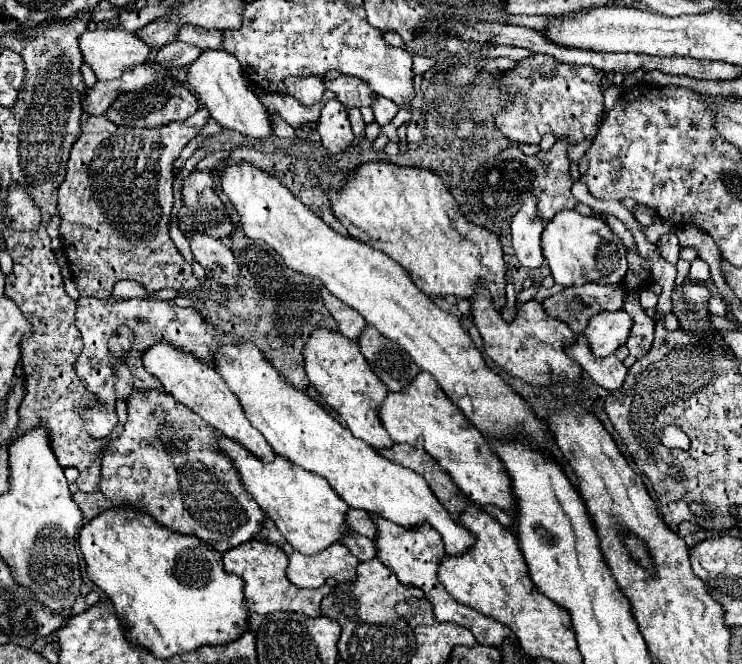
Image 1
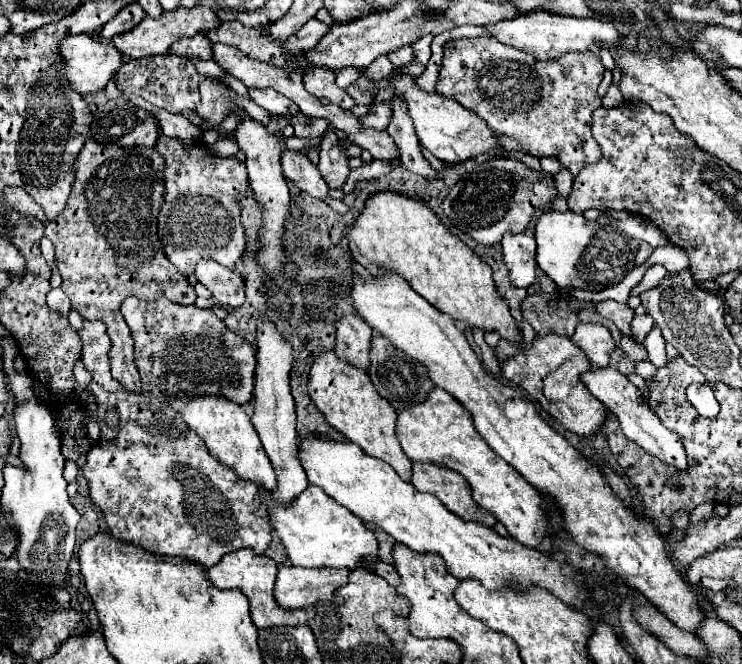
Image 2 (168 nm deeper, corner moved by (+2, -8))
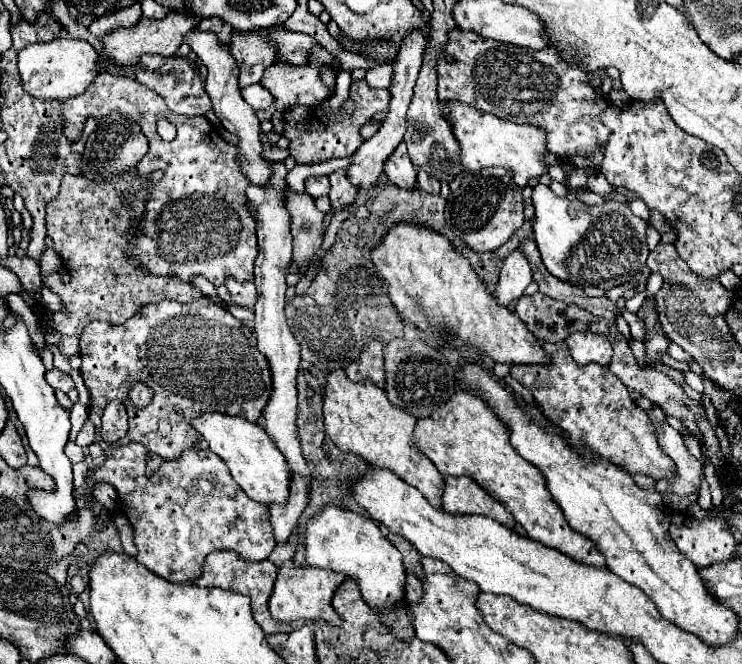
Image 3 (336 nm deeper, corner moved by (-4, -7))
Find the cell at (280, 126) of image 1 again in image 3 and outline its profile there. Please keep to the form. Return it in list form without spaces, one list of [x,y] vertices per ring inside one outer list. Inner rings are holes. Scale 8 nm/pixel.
[[[309,177],[305,181],[305,191],[317,199],[317,197],[323,197],[329,193],[329,179],[327,177]]]

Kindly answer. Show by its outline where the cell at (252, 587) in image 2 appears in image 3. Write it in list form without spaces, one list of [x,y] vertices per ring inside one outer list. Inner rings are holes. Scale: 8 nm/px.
[[[215,551],[207,557],[207,563],[203,565],[203,575],[199,575],[199,579],[193,581],[193,585],[199,587],[221,587],[227,591],[235,591],[235,593],[243,593],[249,595],[251,599],[251,607],[253,607],[253,617],[257,621],[257,625],[263,629],[263,633],[271,635],[271,633],[289,633],[293,629],[299,629],[305,625],[305,621],[293,621],[293,623],[279,623],[273,621],[269,615],[269,597],[273,591],[273,583],[277,577],[277,567],[271,561],[243,561],[239,559],[239,555],[235,551]]]

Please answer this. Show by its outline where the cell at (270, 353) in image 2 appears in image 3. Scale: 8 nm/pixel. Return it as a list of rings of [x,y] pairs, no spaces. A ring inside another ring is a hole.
[[[283,163],[275,165],[275,175],[271,177],[269,185],[265,187],[257,187],[257,185],[249,185],[245,189],[245,195],[249,199],[249,203],[253,203],[257,207],[257,239],[259,239],[259,255],[255,261],[255,285],[259,291],[259,301],[255,305],[255,335],[257,335],[257,347],[259,351],[269,359],[271,365],[271,373],[273,373],[273,393],[271,399],[263,411],[263,427],[267,431],[267,435],[275,441],[275,445],[279,447],[279,451],[285,455],[289,469],[293,473],[293,483],[291,483],[291,495],[285,507],[281,505],[271,505],[269,507],[269,519],[271,519],[271,527],[273,527],[273,535],[277,543],[285,543],[291,535],[291,531],[295,529],[301,513],[307,507],[307,485],[311,481],[309,477],[309,467],[307,461],[301,455],[301,447],[299,447],[299,437],[297,437],[297,387],[295,387],[295,377],[297,377],[297,367],[299,367],[299,343],[293,337],[293,333],[289,331],[287,319],[285,319],[285,275],[287,275],[287,267],[291,263],[291,233],[289,233],[289,213],[285,209],[285,189],[287,189],[287,181],[285,181],[287,169]]]

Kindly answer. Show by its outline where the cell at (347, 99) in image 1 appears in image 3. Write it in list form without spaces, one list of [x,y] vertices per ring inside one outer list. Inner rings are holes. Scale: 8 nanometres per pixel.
[[[319,47],[319,51],[315,51],[315,55],[311,55],[311,63],[305,63],[303,67],[293,67],[293,65],[283,65],[283,63],[271,63],[267,67],[267,71],[263,73],[263,79],[261,79],[261,85],[271,91],[271,95],[275,97],[275,105],[270,106],[265,111],[256,112],[259,121],[271,118],[276,111],[285,111],[293,105],[315,105],[315,103],[321,103],[323,99],[327,99],[331,95],[331,91],[323,85],[323,81],[319,79],[319,69],[323,63],[329,63],[337,69],[337,65],[333,63],[333,55],[327,53],[323,47]]]

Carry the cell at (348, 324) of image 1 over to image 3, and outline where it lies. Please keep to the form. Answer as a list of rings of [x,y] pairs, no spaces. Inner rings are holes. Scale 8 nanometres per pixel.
[[[371,341],[365,351],[361,353],[361,357],[351,363],[345,369],[347,377],[351,381],[361,381],[361,379],[369,379],[371,383],[375,383],[377,387],[385,389],[385,369],[383,369],[383,345],[379,341]]]

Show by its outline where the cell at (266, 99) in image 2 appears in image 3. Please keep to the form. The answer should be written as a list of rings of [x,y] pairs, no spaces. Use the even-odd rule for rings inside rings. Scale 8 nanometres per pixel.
[[[247,85],[245,89],[241,89],[241,95],[255,111],[263,111],[273,103],[271,93],[265,87],[259,87],[259,85]]]

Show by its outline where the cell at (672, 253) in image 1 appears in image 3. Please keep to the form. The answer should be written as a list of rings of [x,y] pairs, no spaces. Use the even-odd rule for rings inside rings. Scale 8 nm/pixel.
[[[547,185],[533,189],[533,237],[543,263],[551,275],[571,285],[593,285],[611,289],[629,283],[645,265],[649,255],[645,231],[647,223],[631,213],[625,203],[603,201],[601,205],[585,205],[575,195],[559,197]]]

